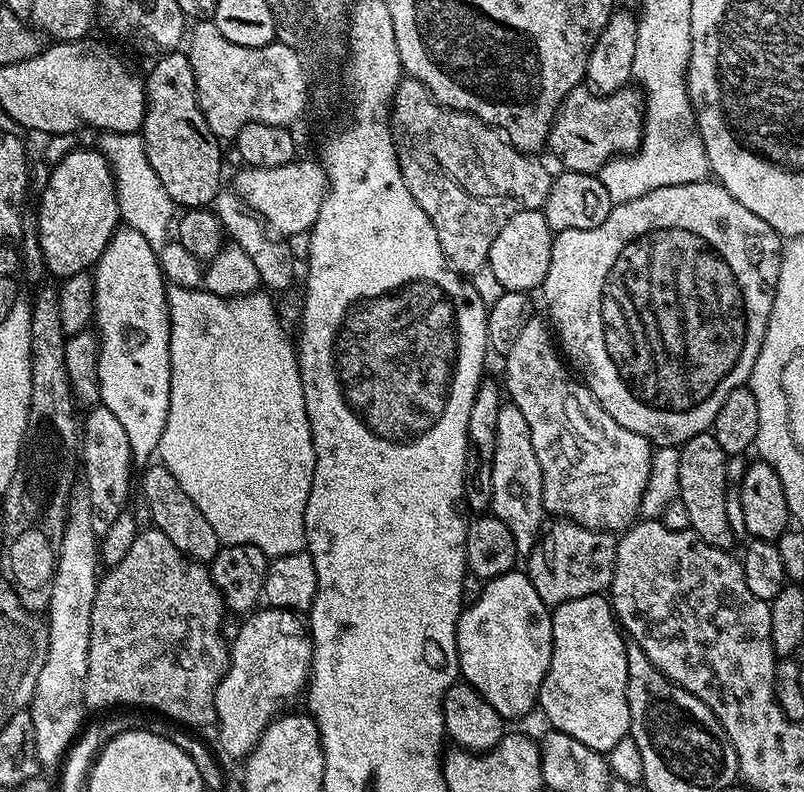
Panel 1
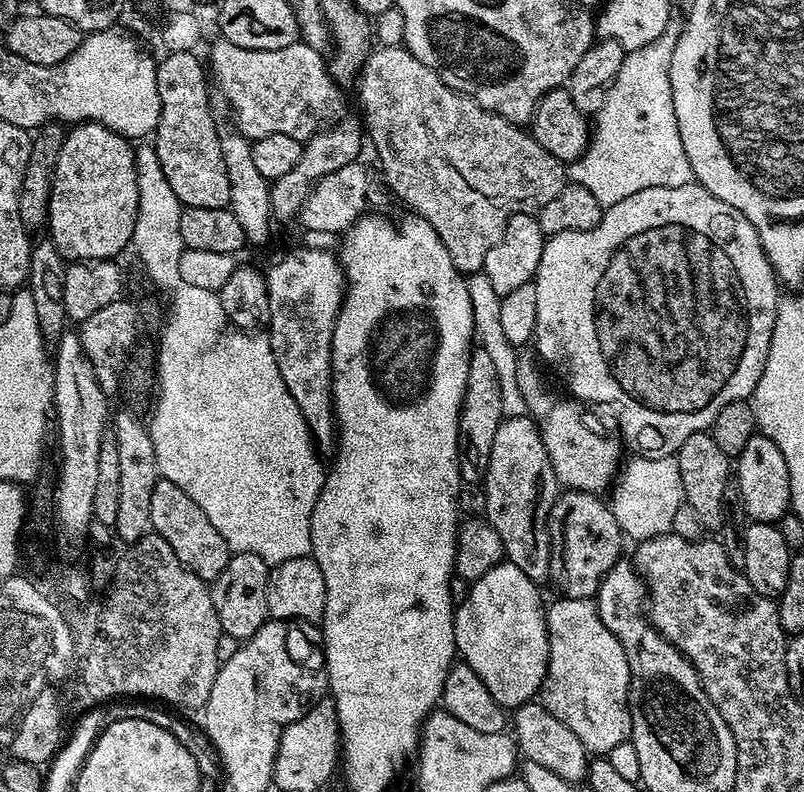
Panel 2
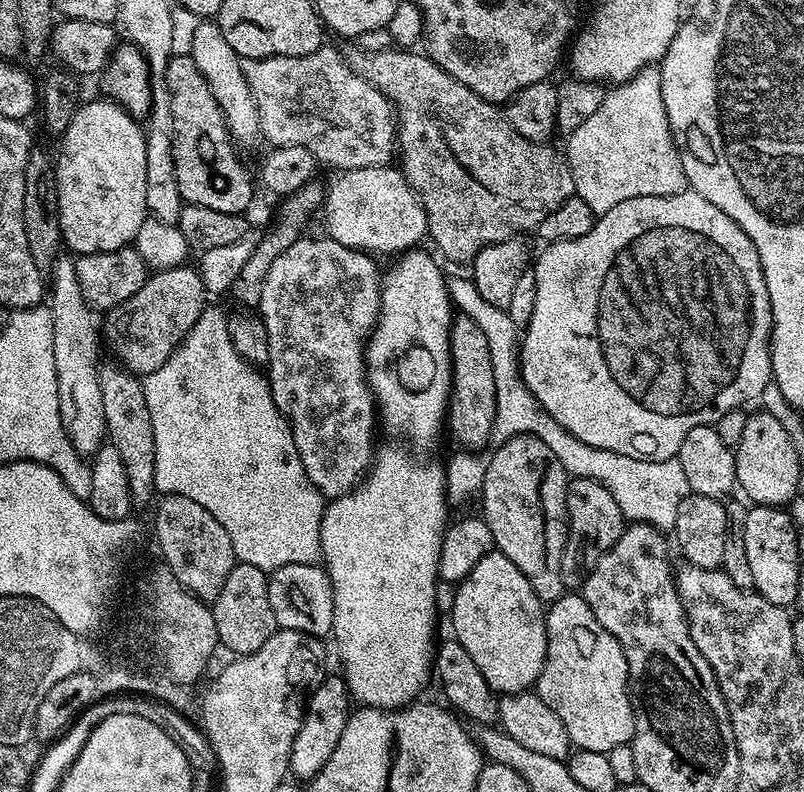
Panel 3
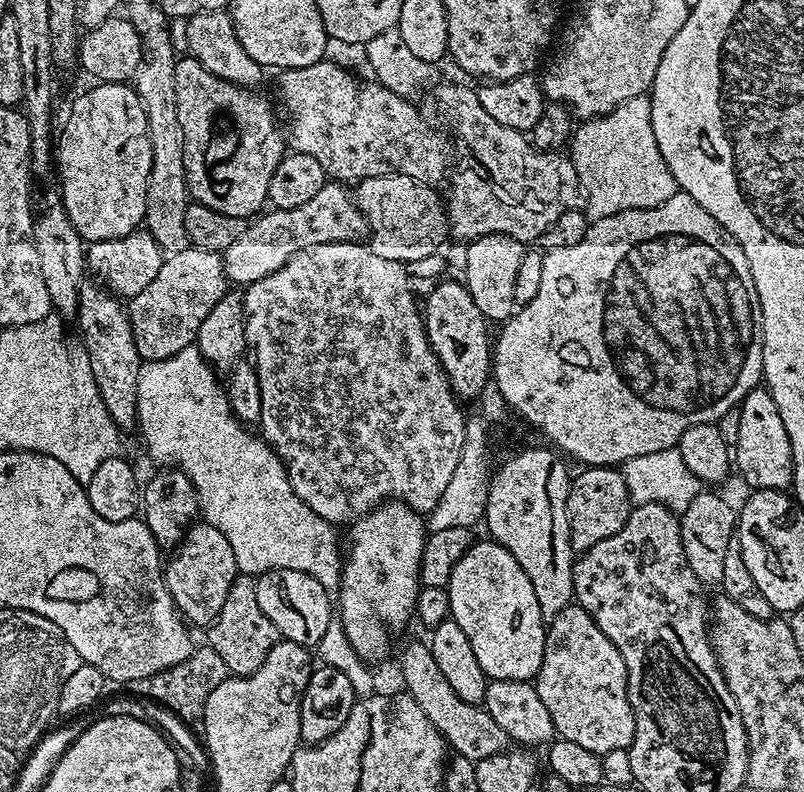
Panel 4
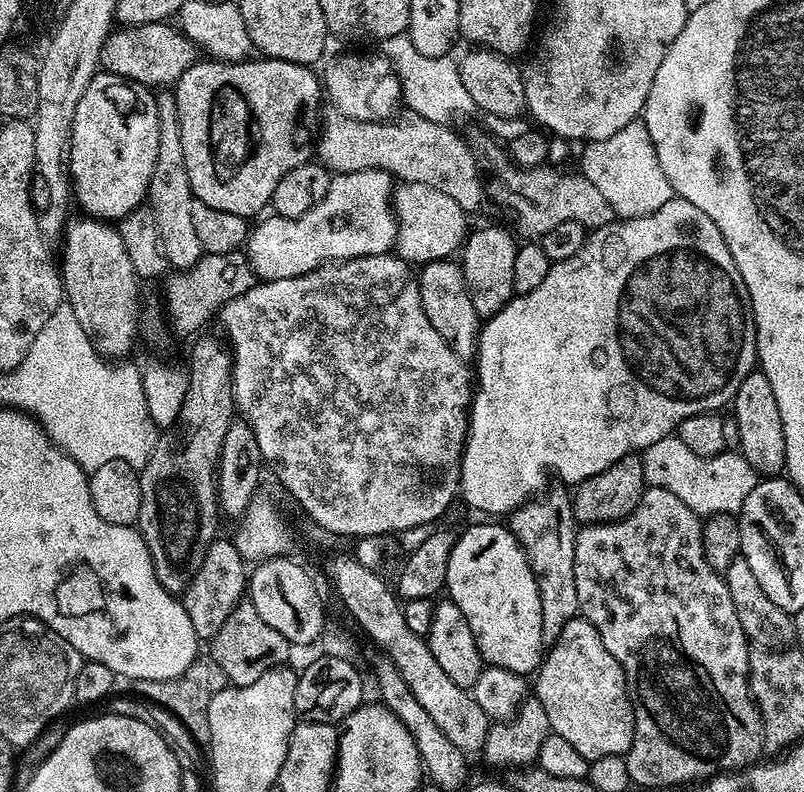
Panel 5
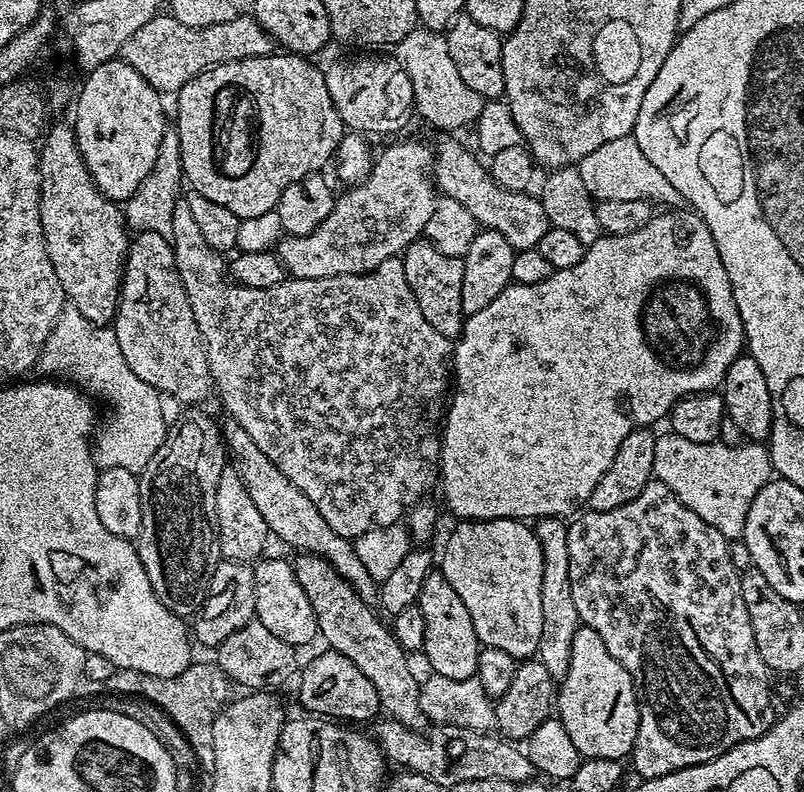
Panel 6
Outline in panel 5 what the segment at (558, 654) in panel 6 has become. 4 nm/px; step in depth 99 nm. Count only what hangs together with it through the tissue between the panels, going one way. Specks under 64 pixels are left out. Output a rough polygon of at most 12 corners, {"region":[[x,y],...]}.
{"region":[[569,489],[510,514],[538,582],[548,646],[580,610]]}

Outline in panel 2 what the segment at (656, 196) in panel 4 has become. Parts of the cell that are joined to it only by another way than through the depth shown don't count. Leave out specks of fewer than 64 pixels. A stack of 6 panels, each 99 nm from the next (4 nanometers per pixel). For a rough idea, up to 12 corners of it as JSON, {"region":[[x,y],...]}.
{"region":[[669,26],[625,55],[567,165],[604,209],[693,183]]}

